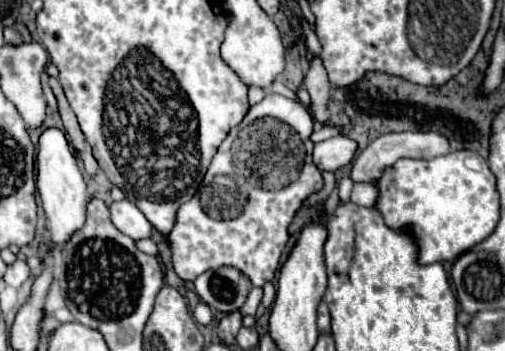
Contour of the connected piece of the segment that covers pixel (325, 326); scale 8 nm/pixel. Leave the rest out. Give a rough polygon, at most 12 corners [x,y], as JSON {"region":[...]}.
{"region":[[319,304],[319,332],[331,332],[327,304]]}

